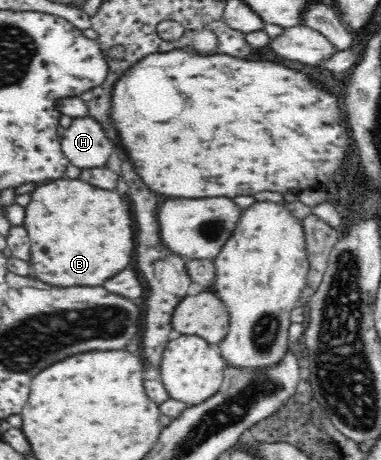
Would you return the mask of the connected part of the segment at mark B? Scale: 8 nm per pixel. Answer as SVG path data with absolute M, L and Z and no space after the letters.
M61 177L36 186L31 192L31 203L25 208L24 226L31 242L31 275L53 287L103 285L119 271L127 269L135 249L135 231L129 203L115 190L99 189L80 178Z

